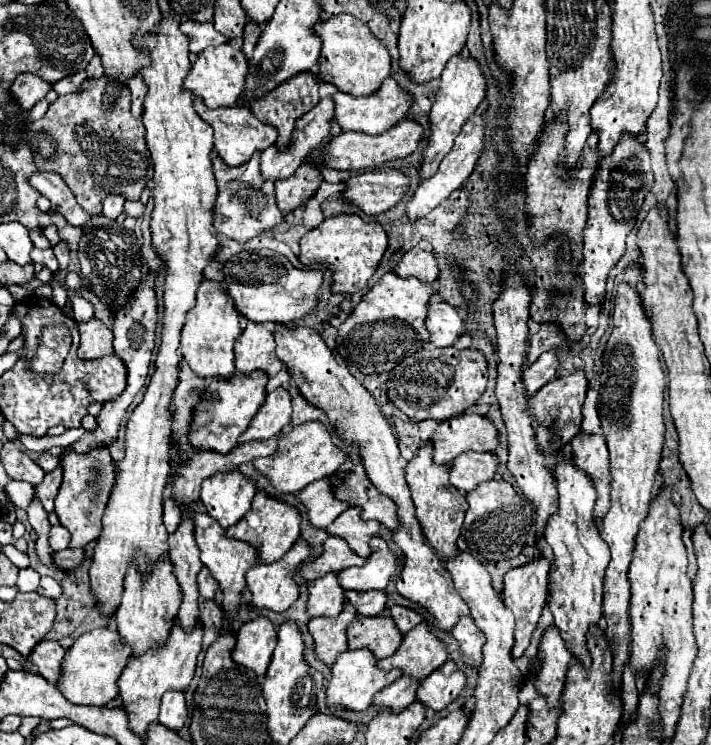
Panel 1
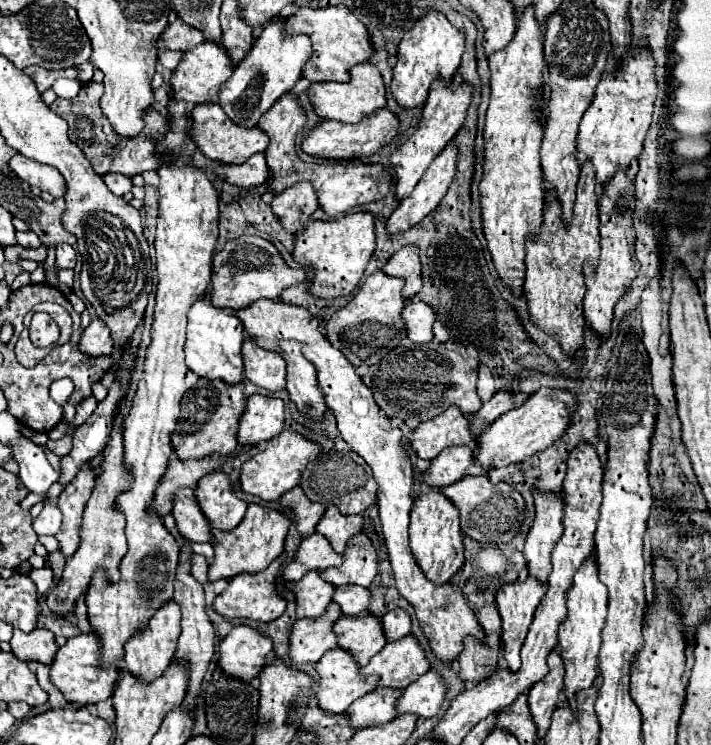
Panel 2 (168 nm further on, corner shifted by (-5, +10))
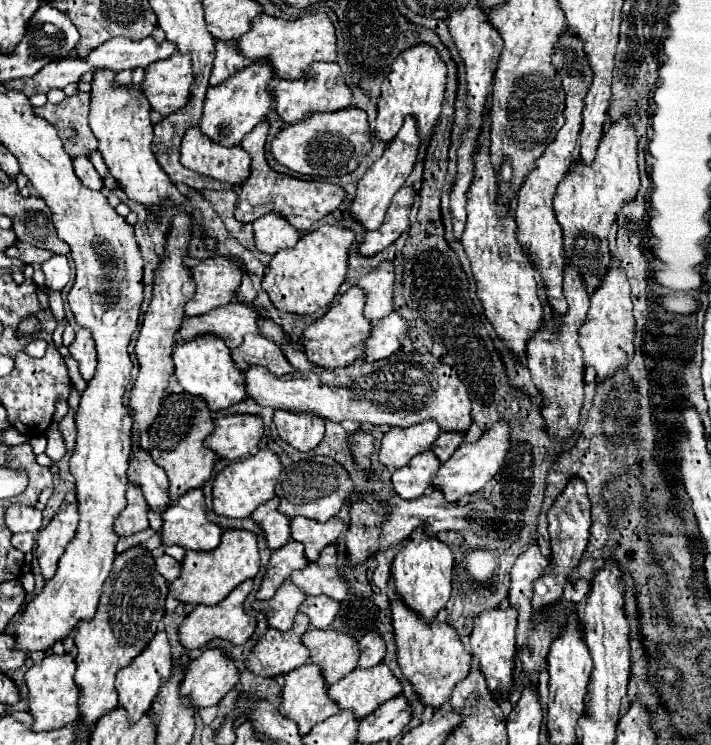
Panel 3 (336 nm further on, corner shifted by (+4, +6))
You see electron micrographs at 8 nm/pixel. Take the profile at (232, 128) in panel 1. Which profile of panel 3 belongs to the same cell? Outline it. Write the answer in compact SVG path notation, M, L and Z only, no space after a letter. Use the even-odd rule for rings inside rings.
M194 126L186 132L180 162L190 170L220 182L242 184L250 174L250 156L246 150L240 146L226 148L222 144L214 144L200 130L200 126Z

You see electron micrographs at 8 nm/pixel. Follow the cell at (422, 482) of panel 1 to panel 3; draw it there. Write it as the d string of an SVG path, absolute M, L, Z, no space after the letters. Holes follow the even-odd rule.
M418 528L418 532L414 532L414 536L410 536L410 540L402 544L400 552L394 558L392 564L394 588L414 612L418 612L430 622L446 606L450 598L452 568L454 568L452 550L436 536L426 536L422 528Z

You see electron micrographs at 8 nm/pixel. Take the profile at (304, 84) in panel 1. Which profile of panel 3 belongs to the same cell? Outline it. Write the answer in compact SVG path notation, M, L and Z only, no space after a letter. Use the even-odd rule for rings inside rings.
M262 120L242 142L240 146L252 156L252 172L248 180L242 184L240 194L238 194L238 206L234 216L240 222L254 222L258 216L264 216L272 210L280 212L284 218L288 218L298 230L310 230L318 220L324 216L332 214L344 200L346 200L346 190L338 184L326 182L326 180L300 180L290 174L280 174L268 166L266 160L266 138L268 138L270 122Z

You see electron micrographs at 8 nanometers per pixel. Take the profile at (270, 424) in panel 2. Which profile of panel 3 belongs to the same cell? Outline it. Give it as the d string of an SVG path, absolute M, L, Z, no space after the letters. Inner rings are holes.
M254 414L216 416L216 428L206 438L206 446L222 458L236 460L256 452L264 436L264 420Z

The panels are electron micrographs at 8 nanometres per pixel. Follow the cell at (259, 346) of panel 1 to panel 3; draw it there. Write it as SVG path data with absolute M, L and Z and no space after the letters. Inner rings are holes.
M396 352L392 358L374 360L374 362L354 362L348 368L336 370L316 370L316 372L294 372L288 376L276 376L268 368L254 366L244 372L246 376L246 392L248 396L258 402L260 406L270 406L274 410L292 410L292 412L306 412L312 410L322 418L332 422L368 422L378 426L412 426L424 420L436 420L442 430L456 430L466 432L472 424L470 416L470 398L468 390L458 378L456 366L448 366L442 360L428 356L428 354L414 354L414 352Z

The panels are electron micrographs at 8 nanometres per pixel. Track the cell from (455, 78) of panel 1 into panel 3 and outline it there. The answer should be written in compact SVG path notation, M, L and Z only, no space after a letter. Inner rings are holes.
M408 116L402 130L390 142L390 146L386 148L382 158L378 162L374 162L370 166L370 170L358 182L358 192L356 192L356 198L354 198L350 210L352 210L352 216L364 224L366 230L376 230L382 224L386 210L392 202L392 196L404 186L406 178L412 174L412 170L420 158L418 156L420 148L422 148L422 142L420 142L420 134L418 134L418 122L414 116Z

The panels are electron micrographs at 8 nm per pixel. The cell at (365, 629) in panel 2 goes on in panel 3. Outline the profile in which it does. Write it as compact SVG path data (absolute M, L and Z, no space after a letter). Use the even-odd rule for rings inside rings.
M310 628L302 636L302 642L310 648L310 662L322 668L328 686L342 680L358 666L360 646L354 636L346 636L334 630Z

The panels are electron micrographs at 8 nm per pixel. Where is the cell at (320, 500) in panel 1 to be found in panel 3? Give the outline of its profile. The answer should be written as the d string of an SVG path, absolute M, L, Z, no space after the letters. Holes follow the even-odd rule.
M276 498L258 506L258 510L252 512L252 518L262 526L270 550L282 548L290 540L290 518L282 516L282 512L278 512Z

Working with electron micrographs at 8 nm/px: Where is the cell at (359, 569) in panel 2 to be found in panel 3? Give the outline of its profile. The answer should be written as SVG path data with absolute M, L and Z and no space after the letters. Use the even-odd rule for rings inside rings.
M336 544L326 546L320 552L320 558L316 562L310 562L304 570L296 570L290 576L292 584L298 584L300 590L304 590L310 596L326 594L334 600L346 598L346 580L342 572L336 568Z

